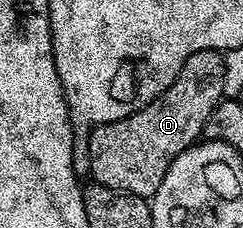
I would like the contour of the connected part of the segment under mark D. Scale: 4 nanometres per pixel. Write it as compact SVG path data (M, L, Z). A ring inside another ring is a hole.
M218 50L195 51L183 63L179 75L163 90L150 105L133 110L126 117L117 121L108 121L105 125L92 126L89 137L89 169L93 172L92 180L98 185L113 189L117 193L130 193L136 197L152 199L163 183L163 175L171 163L183 151L196 145L202 136L210 115L225 97L225 58Z

